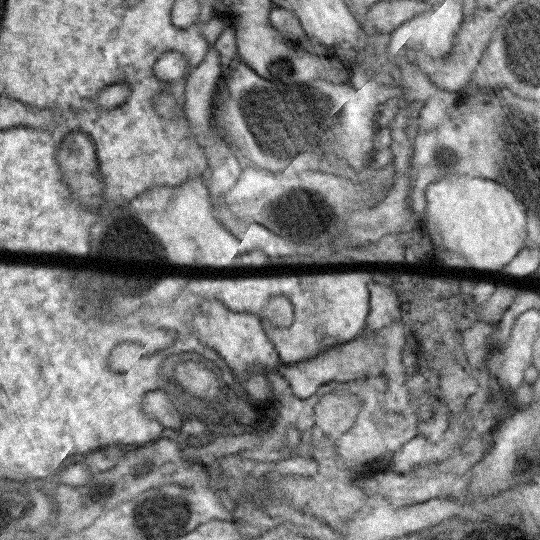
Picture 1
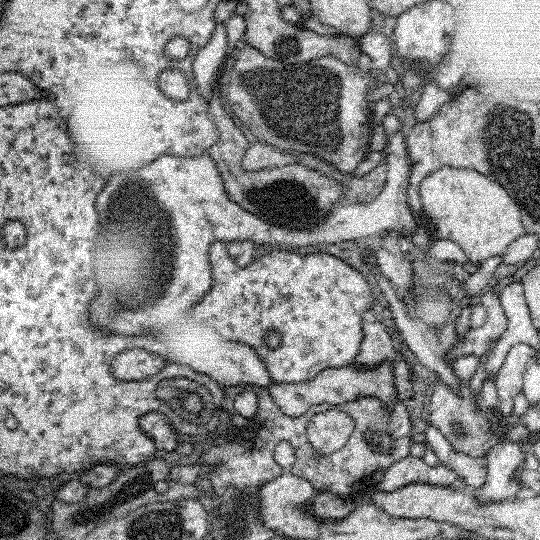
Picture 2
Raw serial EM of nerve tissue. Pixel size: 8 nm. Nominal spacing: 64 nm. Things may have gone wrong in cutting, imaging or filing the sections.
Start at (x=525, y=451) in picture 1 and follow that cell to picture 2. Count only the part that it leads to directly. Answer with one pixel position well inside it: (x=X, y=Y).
(x=501, y=461)

